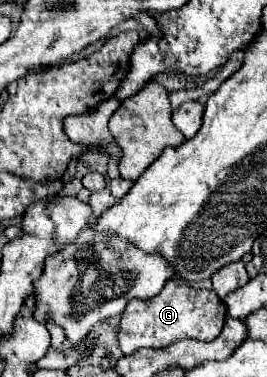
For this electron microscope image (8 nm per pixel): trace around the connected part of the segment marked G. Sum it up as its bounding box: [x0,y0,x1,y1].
[118,277,226,355]

